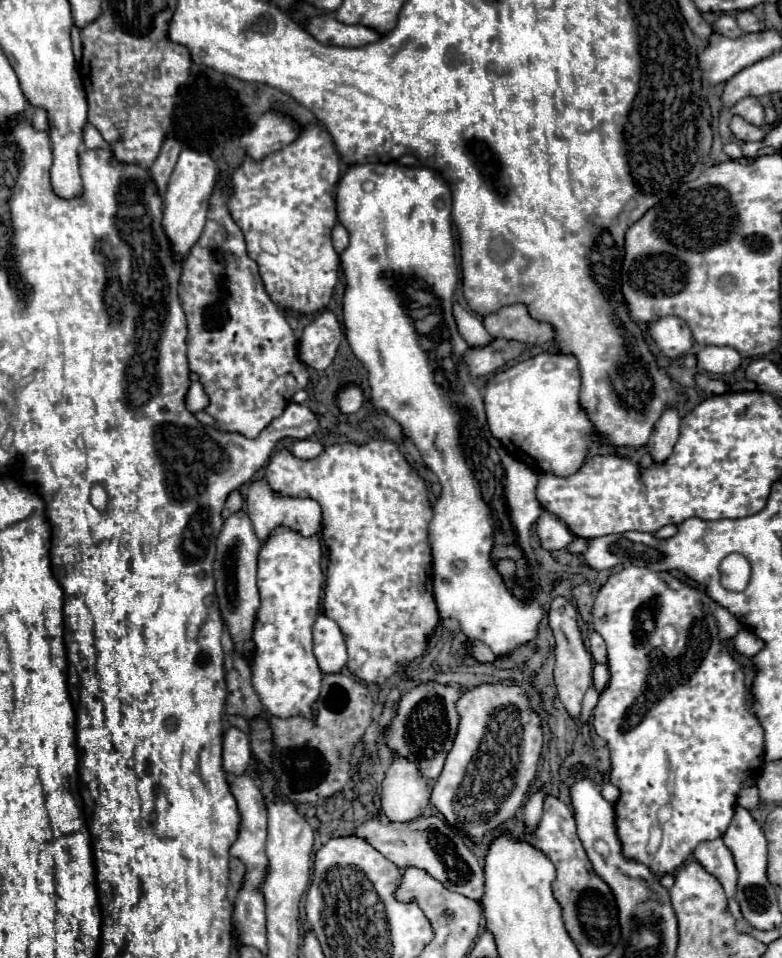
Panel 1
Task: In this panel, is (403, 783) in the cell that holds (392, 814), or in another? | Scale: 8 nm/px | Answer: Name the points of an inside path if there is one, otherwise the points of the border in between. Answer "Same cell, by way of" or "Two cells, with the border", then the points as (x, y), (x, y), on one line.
Same cell, by way of (401, 799)

